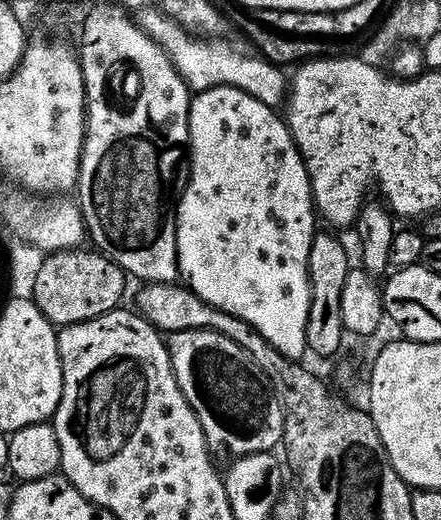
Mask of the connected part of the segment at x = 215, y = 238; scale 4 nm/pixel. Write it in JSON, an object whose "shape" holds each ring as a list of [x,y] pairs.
{"shape":[[[210,88],[207,92],[198,93],[192,99],[191,110],[186,113],[186,117],[186,139],[189,144],[191,140],[191,177],[188,178],[187,185],[183,188],[183,197],[179,200],[179,213],[175,216],[175,236],[173,235],[182,283],[209,306],[247,322],[280,354],[287,356],[291,361],[298,361],[301,357],[299,355],[308,351],[306,324],[313,301],[313,283],[308,276],[308,256],[312,241],[317,235],[317,209],[311,195],[311,179],[307,177],[307,167],[303,164],[299,147],[287,129],[286,119],[276,109],[265,106],[257,98],[236,88]]]}

